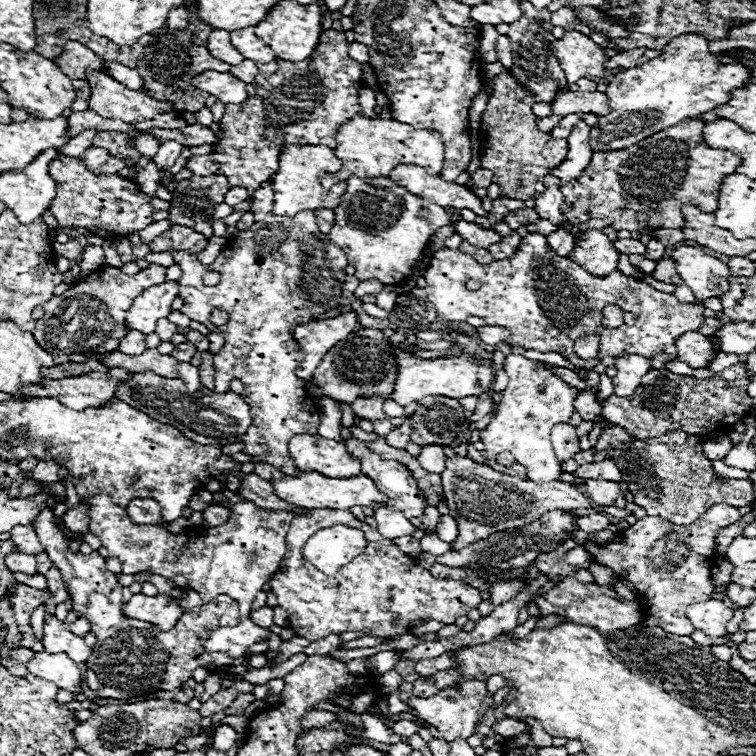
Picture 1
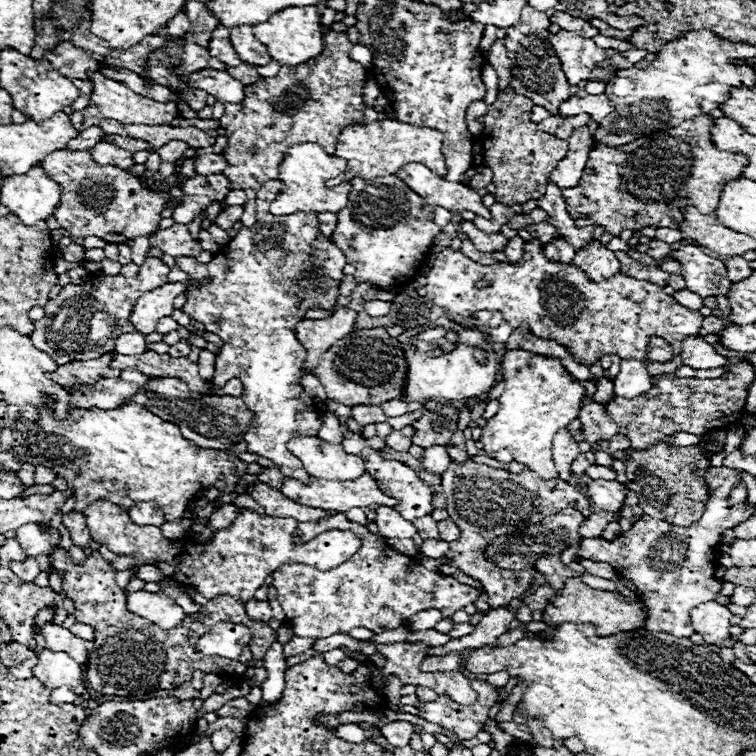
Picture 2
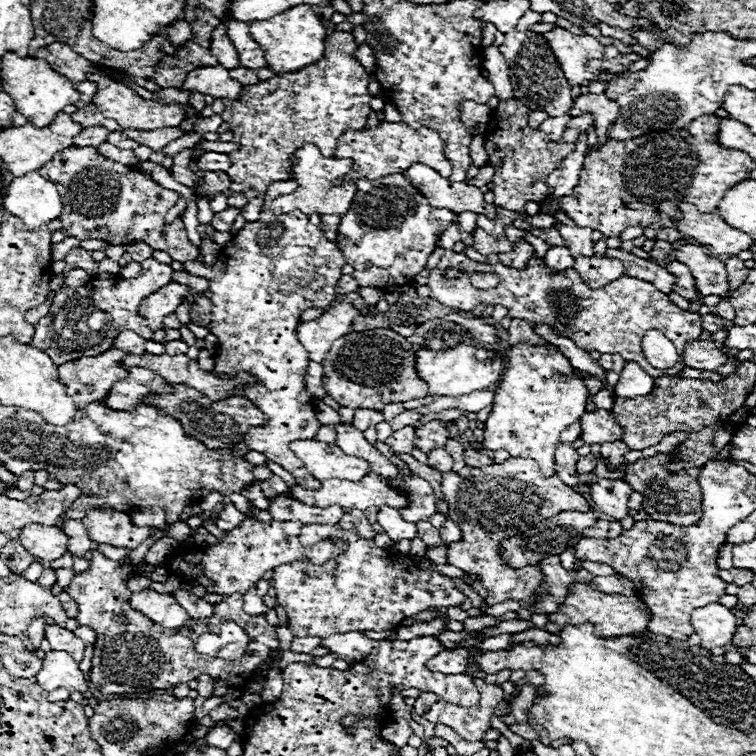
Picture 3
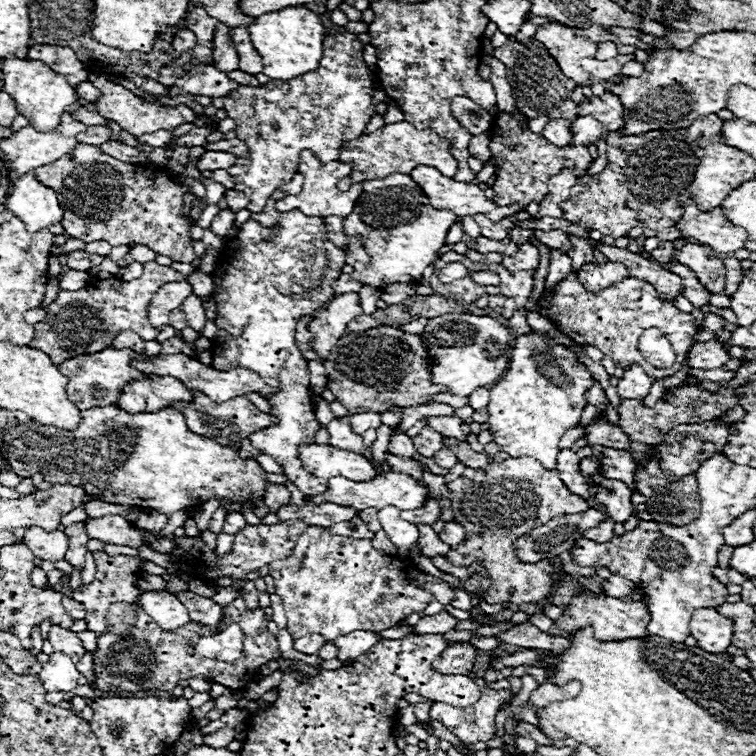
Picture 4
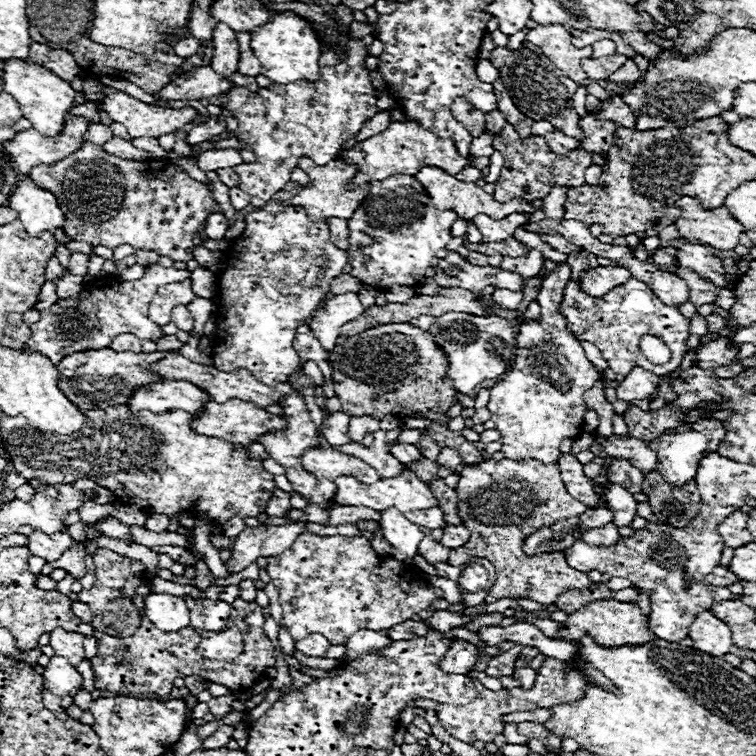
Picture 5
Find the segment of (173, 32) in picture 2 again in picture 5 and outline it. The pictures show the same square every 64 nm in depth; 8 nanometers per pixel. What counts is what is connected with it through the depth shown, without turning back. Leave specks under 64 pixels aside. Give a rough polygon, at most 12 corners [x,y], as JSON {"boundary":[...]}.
{"boundary":[[184,36],[174,44],[174,52],[182,58],[198,52],[200,44],[194,36]]}

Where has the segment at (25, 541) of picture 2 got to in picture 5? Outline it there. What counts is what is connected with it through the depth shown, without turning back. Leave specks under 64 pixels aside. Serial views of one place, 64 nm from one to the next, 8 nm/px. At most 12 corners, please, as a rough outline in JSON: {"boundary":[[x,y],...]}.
{"boundary":[[34,530],[28,548],[46,562],[58,560],[74,540],[68,532]]}

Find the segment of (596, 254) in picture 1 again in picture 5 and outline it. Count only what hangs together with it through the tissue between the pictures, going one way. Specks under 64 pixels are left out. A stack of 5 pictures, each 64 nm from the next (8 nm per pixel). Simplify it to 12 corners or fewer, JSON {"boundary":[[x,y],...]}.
{"boundary":[[622,266],[582,272],[580,288],[602,296],[630,278]]}

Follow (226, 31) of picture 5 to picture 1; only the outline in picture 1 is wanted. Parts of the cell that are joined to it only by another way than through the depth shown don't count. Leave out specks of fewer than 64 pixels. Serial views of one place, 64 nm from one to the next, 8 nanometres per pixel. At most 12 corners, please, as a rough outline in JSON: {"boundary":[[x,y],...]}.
{"boundary":[[212,30],[208,38],[210,54],[228,64],[244,58],[232,46],[230,32]]}

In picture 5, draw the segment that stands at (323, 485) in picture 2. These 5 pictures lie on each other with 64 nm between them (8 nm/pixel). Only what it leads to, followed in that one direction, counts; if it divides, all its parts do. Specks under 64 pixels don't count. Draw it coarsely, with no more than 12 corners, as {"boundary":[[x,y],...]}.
{"boundary":[[404,470],[362,484],[338,476],[334,502],[400,512],[438,506],[430,488]]}

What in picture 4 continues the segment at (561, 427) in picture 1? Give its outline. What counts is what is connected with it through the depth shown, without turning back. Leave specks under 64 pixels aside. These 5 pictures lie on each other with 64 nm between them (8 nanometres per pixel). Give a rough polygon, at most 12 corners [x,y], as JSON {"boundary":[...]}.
{"boundary":[[570,448],[556,456],[556,470],[570,492],[588,500],[592,496]]}

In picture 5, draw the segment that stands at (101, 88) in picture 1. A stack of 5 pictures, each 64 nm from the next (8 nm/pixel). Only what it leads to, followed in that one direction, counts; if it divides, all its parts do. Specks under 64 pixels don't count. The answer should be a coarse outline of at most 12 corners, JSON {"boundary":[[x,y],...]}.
{"boundary":[[104,86],[100,110],[132,138],[158,138],[192,120],[198,110],[144,104]]}

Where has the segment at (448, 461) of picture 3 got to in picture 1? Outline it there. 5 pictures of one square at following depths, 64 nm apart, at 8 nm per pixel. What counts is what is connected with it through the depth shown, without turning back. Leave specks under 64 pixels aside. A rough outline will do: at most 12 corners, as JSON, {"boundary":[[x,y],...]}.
{"boundary":[[428,444],[416,458],[426,472],[440,474],[442,446]]}

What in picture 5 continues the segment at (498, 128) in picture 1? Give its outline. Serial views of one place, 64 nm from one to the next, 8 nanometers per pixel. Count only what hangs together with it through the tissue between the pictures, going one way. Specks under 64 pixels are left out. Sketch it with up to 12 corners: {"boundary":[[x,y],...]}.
{"boundary":[[512,124],[494,134],[504,158],[496,200],[544,198],[580,186],[592,154],[550,152]]}

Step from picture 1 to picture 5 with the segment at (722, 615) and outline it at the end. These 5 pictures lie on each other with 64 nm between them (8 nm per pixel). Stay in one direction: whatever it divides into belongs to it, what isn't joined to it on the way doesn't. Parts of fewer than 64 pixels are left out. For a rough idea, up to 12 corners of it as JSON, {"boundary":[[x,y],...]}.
{"boundary":[[710,610],[690,624],[694,648],[722,658],[732,632]]}

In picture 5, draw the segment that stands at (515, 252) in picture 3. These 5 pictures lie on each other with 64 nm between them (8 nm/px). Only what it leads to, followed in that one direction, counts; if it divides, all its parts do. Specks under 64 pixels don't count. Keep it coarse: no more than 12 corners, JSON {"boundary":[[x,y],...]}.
{"boundary":[[530,248],[518,258],[504,256],[504,270],[528,278],[538,276],[542,256]]}

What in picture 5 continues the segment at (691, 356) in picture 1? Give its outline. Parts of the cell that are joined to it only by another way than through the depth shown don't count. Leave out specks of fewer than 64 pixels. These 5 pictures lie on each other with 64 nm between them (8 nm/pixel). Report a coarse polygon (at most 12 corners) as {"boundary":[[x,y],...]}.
{"boundary":[[728,338],[700,344],[694,364],[704,370],[738,358]]}

